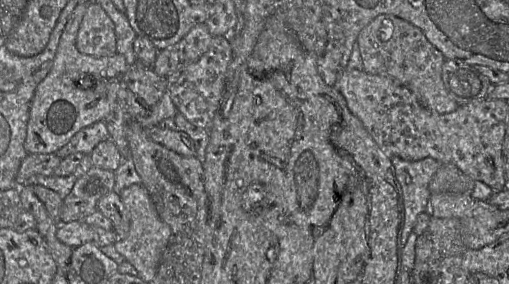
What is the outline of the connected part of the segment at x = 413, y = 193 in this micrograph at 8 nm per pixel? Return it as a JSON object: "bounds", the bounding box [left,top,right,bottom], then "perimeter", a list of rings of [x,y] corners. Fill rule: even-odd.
{"bounds":[391,156,442,244],"perimeter":[[[395,156],[391,158],[391,161],[394,168],[395,177],[402,191],[403,244],[404,240],[407,240],[408,236],[413,231],[418,215],[422,212],[429,213],[429,197],[431,194],[429,192],[428,186],[431,179],[442,164],[431,157],[427,157],[418,161],[406,161],[400,157]]]}

